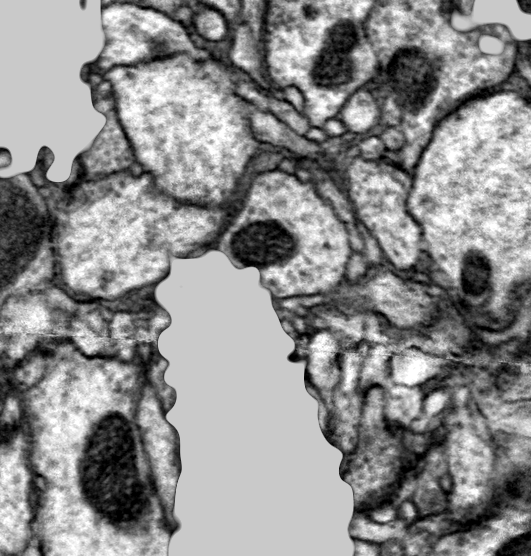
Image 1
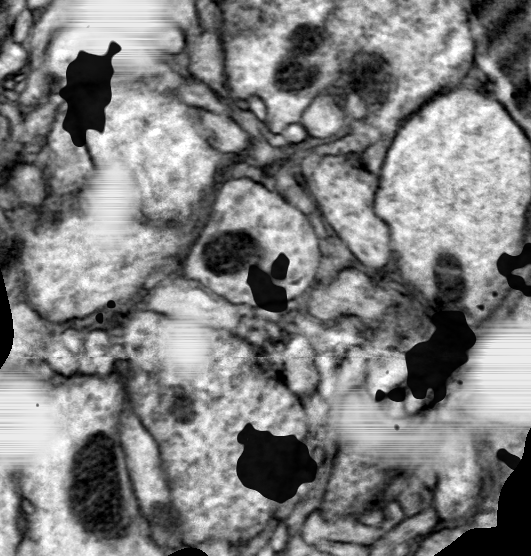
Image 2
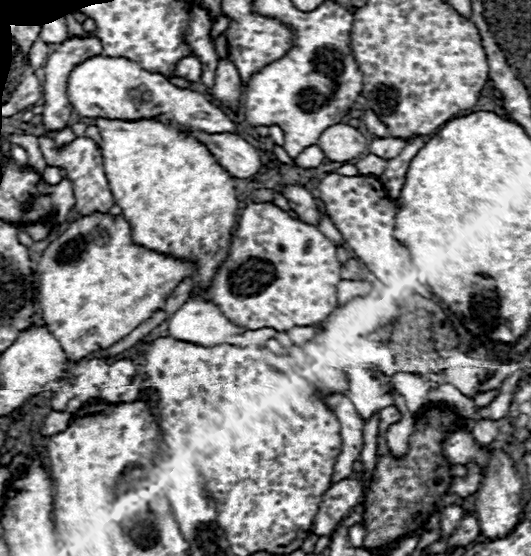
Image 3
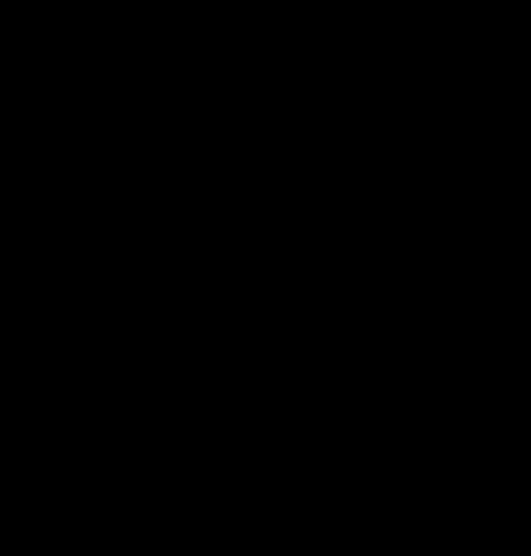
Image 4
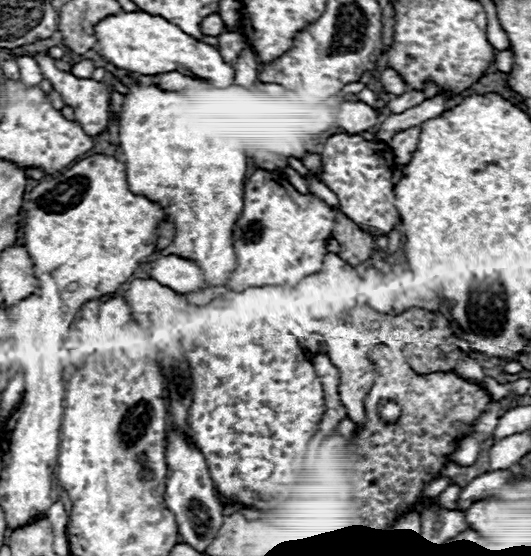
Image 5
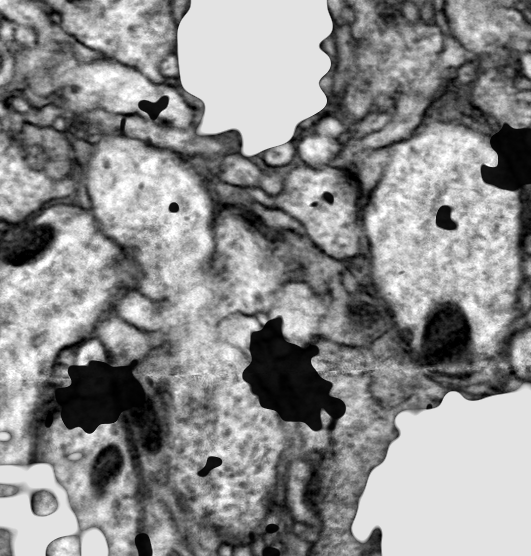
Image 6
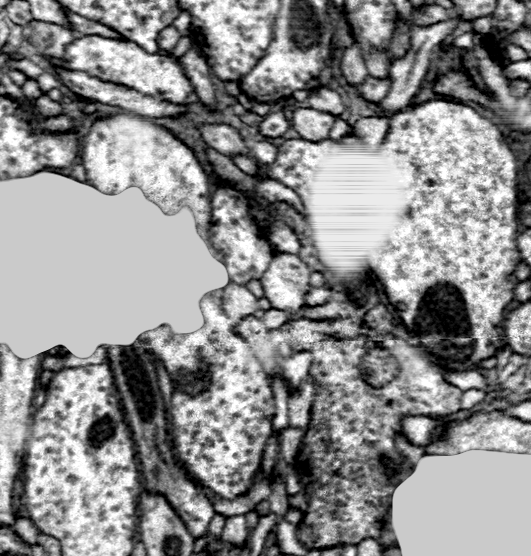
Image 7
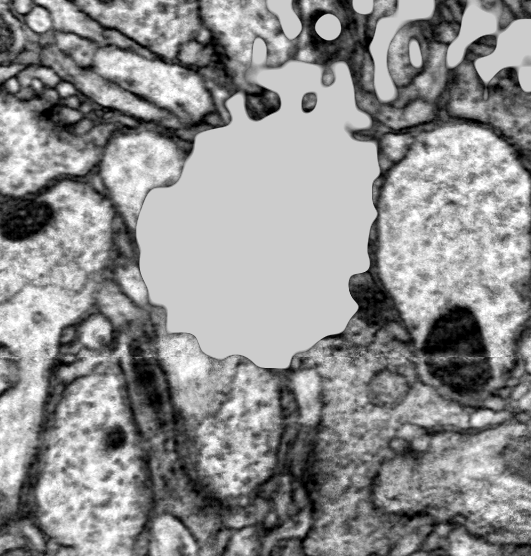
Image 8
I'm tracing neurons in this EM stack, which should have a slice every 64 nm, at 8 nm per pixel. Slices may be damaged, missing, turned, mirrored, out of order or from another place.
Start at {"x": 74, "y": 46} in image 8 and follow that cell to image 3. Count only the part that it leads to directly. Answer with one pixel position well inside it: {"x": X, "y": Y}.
{"x": 69, "y": 56}

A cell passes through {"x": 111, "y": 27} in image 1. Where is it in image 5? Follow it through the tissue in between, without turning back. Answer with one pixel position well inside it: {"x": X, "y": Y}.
{"x": 133, "y": 42}

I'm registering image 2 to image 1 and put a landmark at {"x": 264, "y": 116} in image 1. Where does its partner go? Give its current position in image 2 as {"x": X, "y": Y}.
{"x": 227, "y": 126}

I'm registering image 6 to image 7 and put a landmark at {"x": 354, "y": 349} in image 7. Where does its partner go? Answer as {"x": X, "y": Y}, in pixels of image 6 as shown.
{"x": 360, "y": 378}

